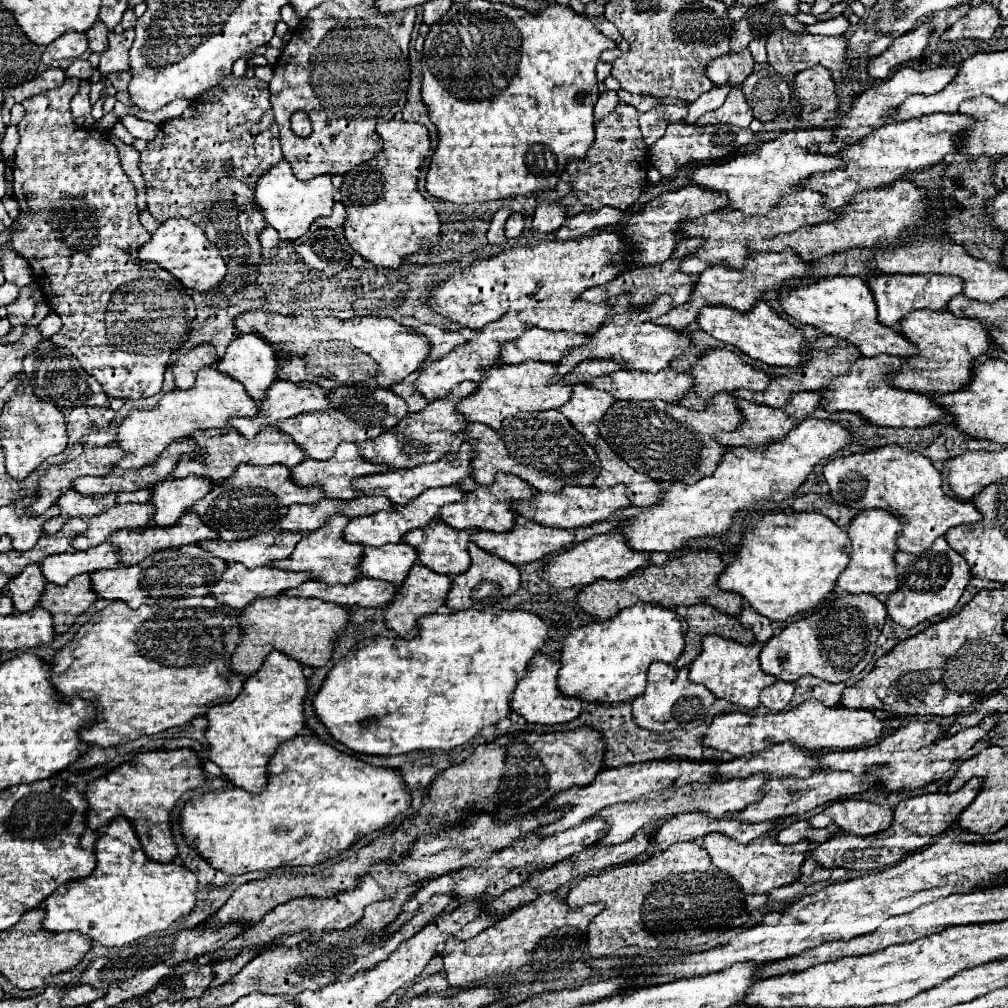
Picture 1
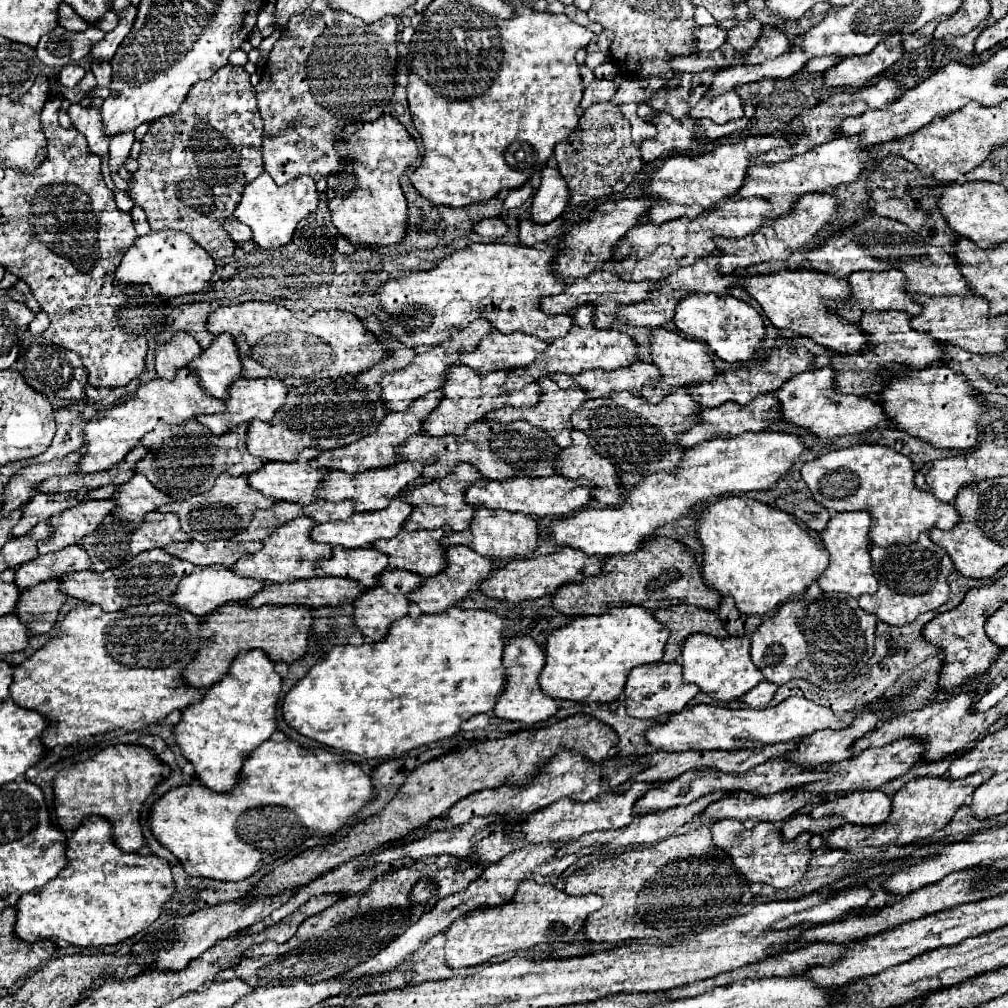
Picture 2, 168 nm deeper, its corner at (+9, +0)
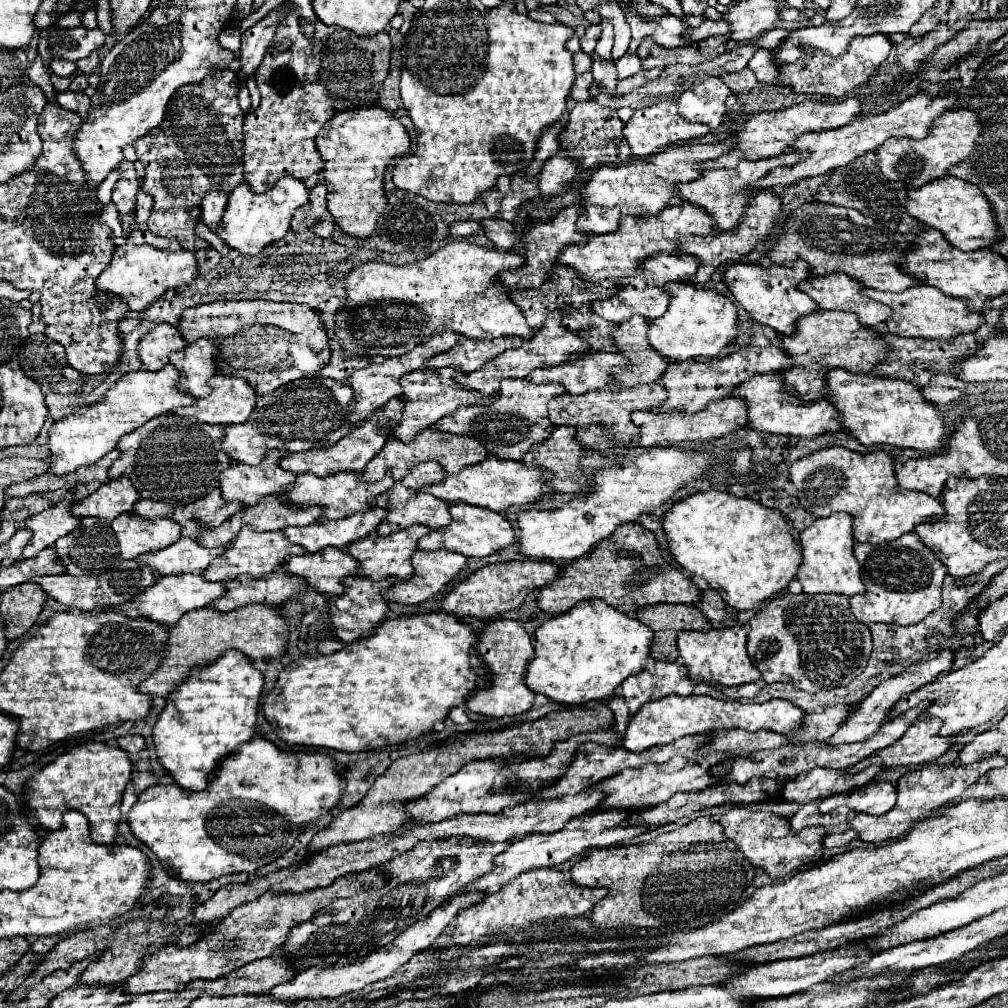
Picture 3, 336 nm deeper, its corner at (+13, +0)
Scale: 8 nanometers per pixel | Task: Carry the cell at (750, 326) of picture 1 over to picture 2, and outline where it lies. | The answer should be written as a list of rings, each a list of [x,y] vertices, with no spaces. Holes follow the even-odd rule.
[[[693,293],[679,301],[673,317],[673,325],[679,333],[701,341],[723,361],[749,361],[755,355],[757,345],[765,337],[765,327],[761,315],[745,301],[739,301],[731,295],[703,295]]]

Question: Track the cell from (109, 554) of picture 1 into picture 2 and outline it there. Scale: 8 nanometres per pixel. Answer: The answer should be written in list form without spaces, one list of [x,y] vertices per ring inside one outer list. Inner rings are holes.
[[[69,545],[55,553],[39,555],[37,559],[23,563],[15,571],[15,585],[19,589],[27,589],[35,583],[41,583],[47,579],[59,579],[67,573],[83,571],[83,569],[89,569],[87,553],[83,553],[79,545]]]

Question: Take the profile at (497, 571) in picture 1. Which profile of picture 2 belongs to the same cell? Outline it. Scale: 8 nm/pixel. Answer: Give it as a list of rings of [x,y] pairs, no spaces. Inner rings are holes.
[[[465,545],[447,547],[447,567],[435,577],[423,579],[423,585],[419,589],[407,593],[407,599],[411,603],[417,603],[423,613],[441,613],[447,607],[459,603],[469,591],[479,589],[481,579],[485,579],[491,573],[491,569],[493,569],[491,559],[475,553],[471,547],[465,547]]]

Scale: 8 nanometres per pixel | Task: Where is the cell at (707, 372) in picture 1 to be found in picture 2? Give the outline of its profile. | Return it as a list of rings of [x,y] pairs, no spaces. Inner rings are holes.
[[[657,327],[649,333],[649,343],[651,343],[651,351],[649,351],[651,359],[661,371],[661,379],[647,381],[641,389],[641,397],[647,399],[649,403],[659,403],[659,399],[663,399],[663,395],[667,395],[667,391],[675,387],[685,387],[689,383],[707,381],[707,379],[713,379],[713,375],[717,375],[717,369],[713,367],[713,361],[707,355],[707,349],[701,343],[695,343],[693,339],[687,339],[671,329]]]

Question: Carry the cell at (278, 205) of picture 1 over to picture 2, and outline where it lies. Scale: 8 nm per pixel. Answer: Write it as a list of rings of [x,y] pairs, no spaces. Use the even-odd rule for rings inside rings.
[[[263,173],[245,187],[241,203],[233,211],[233,217],[251,229],[251,241],[257,243],[261,249],[279,249],[293,239],[297,223],[313,213],[317,203],[317,189],[311,177],[297,177],[287,185],[279,187],[267,173]]]

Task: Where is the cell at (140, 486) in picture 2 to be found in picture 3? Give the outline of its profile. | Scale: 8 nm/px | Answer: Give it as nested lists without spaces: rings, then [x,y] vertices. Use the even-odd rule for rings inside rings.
[[[127,475],[113,479],[105,485],[101,485],[95,493],[91,493],[87,499],[73,505],[73,515],[77,517],[101,517],[101,519],[117,519],[121,513],[127,513],[133,509],[133,505],[139,501],[139,491],[131,485],[131,479]]]

